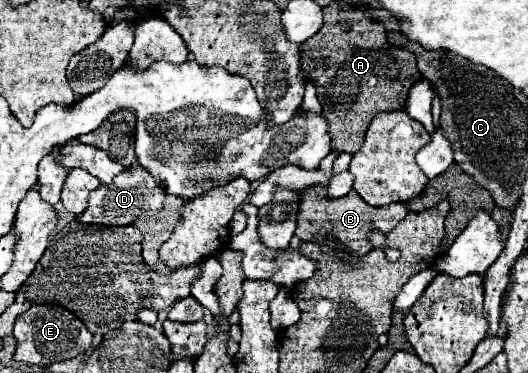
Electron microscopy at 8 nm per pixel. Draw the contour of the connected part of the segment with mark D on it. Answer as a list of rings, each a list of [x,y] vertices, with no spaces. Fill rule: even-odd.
[[[137,161],[123,169],[109,185],[99,185],[89,195],[89,207],[79,219],[83,223],[95,223],[95,225],[107,225],[107,227],[125,227],[131,225],[139,215],[145,211],[159,211],[165,203],[165,185],[163,181],[155,179],[145,167],[141,167]]]

